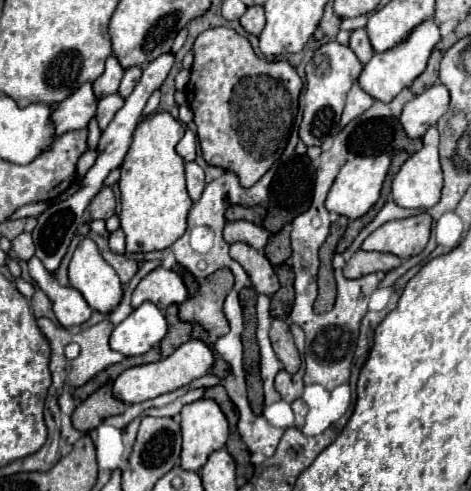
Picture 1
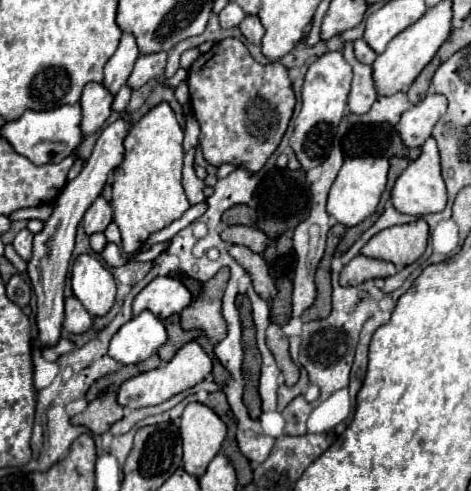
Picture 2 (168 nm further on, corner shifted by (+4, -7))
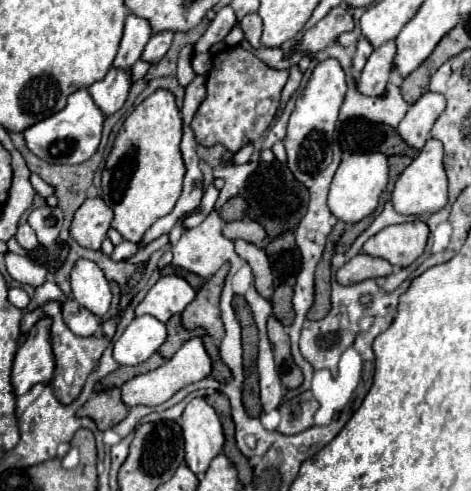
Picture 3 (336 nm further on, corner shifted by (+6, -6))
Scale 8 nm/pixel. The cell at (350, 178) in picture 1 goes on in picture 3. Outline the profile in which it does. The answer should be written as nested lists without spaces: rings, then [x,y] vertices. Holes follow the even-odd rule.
[[[380,152],[352,154],[340,162],[340,166],[334,174],[330,194],[328,194],[328,208],[338,220],[344,220],[348,224],[356,224],[376,210],[378,198],[387,186],[388,158],[384,154],[380,154]]]

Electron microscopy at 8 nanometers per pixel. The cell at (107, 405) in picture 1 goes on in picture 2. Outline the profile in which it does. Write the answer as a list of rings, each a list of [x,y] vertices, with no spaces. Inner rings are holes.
[[[104,393],[88,403],[88,407],[80,415],[74,415],[70,421],[100,435],[108,431],[110,425],[118,419],[122,419],[122,407],[116,403],[116,393]]]

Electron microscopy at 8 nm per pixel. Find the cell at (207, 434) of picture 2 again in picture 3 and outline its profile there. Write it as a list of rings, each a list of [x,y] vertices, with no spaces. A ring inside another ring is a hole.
[[[192,398],[182,414],[186,464],[194,474],[204,474],[212,458],[222,452],[224,434],[214,408],[204,398]]]

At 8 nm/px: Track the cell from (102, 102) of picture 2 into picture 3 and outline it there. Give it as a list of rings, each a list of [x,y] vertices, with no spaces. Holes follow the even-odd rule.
[[[110,68],[100,82],[88,88],[88,92],[94,98],[94,102],[104,110],[104,114],[114,114],[124,106],[130,86],[132,86],[132,70]]]

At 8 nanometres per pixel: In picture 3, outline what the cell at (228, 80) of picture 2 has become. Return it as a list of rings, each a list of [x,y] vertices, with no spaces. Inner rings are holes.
[[[230,46],[214,54],[206,82],[208,96],[190,122],[196,142],[202,146],[222,144],[232,154],[238,152],[242,146],[256,142],[276,116],[286,80],[288,70],[274,70],[266,66],[262,60],[258,60],[252,52],[244,50],[242,46]]]

